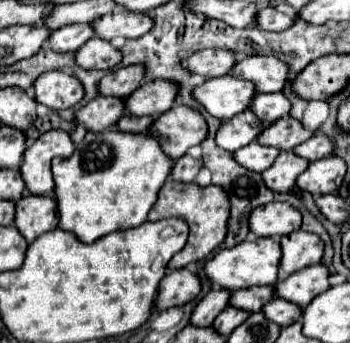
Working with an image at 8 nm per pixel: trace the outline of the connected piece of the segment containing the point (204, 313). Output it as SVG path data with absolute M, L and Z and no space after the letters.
M217 288L217 290L211 290L193 310L193 316L191 316L191 324L195 326L211 326L213 320L217 318L217 314L223 312L225 306L229 306L229 296L231 292L225 290L225 288Z

